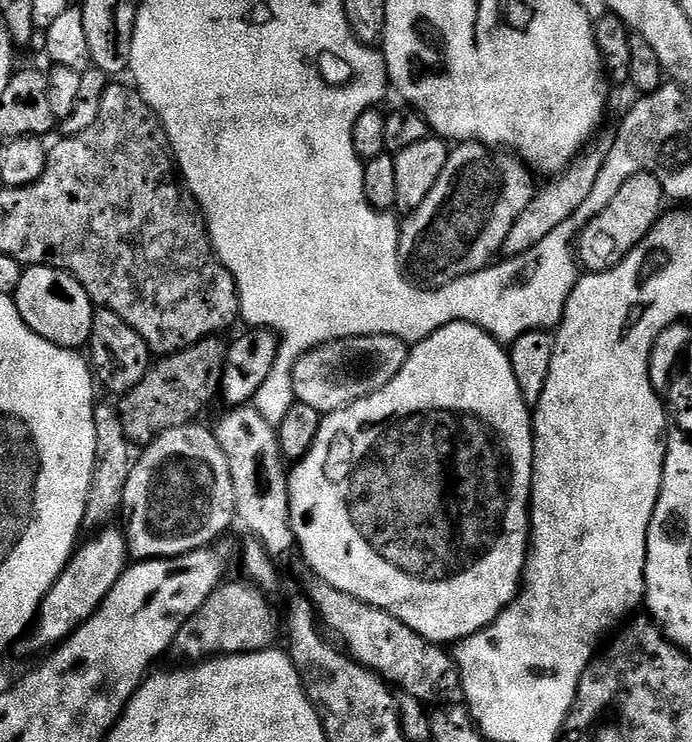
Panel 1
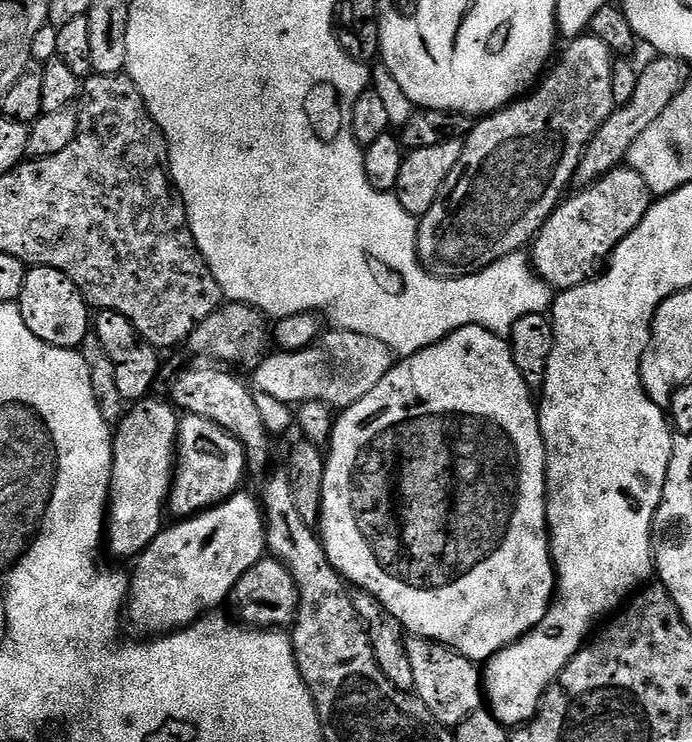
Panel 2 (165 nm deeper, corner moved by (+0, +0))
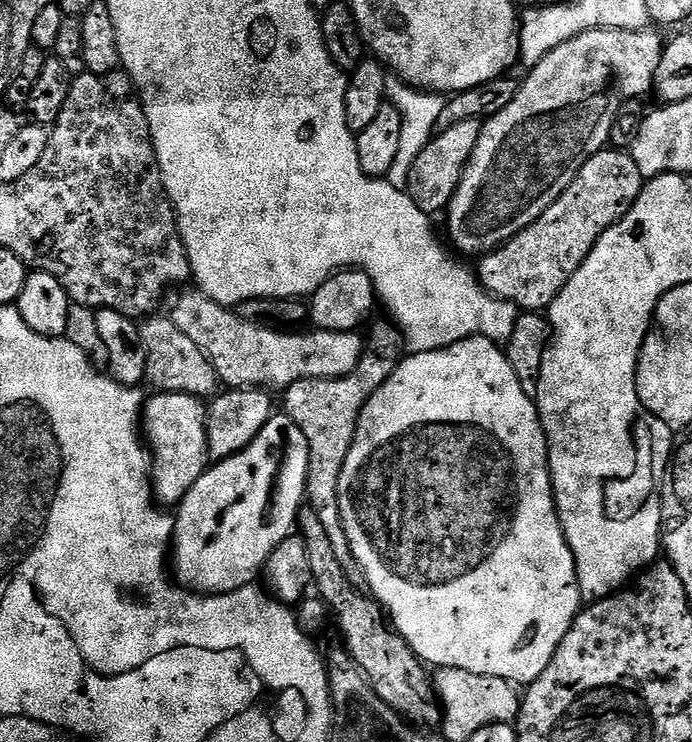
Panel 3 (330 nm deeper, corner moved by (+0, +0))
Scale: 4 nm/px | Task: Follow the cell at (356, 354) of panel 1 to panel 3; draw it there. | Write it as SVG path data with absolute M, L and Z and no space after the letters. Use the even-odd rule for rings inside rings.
M199 290L184 292L172 304L170 315L174 326L186 334L210 358L214 370L219 376L219 383L228 388L262 388L265 390L283 390L289 388L299 380L310 378L340 378L350 374L354 366L364 353L365 337L359 331L355 332L321 332L319 330L300 330L295 334L288 332L274 332L271 328L265 328L263 323L251 324L249 320L243 320L239 311L231 307L219 304L204 295Z

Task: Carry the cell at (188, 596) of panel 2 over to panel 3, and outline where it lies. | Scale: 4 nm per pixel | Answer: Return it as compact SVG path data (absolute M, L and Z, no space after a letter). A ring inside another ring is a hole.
M276 414L273 415L271 420L266 422L266 426L262 426L262 430L254 438L254 442L250 442L250 444L243 448L238 454L234 454L225 460L215 461L211 466L205 468L202 478L198 478L198 482L194 482L194 486L190 486L186 498L180 501L174 512L176 528L172 532L170 568L174 573L175 579L179 581L183 587L201 594L233 592L239 588L249 587L249 585L255 581L252 579L254 579L255 576L259 577L261 575L264 565L267 564L270 558L270 554L274 554L274 550L277 546L281 544L287 536L293 535L294 529L297 527L300 510L306 500L304 491L306 490L309 462L310 454L308 453L306 434L302 434L302 430L298 430L298 426L294 426L294 422L288 416Z

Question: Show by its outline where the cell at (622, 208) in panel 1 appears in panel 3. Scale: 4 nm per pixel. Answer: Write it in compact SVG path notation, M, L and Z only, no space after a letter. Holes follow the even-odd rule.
M605 150L594 154L582 166L582 170L576 172L574 182L566 186L566 190L554 203L526 230L522 230L514 238L510 238L501 248L495 248L493 252L486 252L479 257L478 279L487 292L498 297L499 300L509 300L517 309L529 312L543 313L552 307L554 298L566 286L568 279L586 262L590 250L614 226L627 214L630 206L638 198L638 194L644 188L646 178L638 170L638 162L624 150Z

